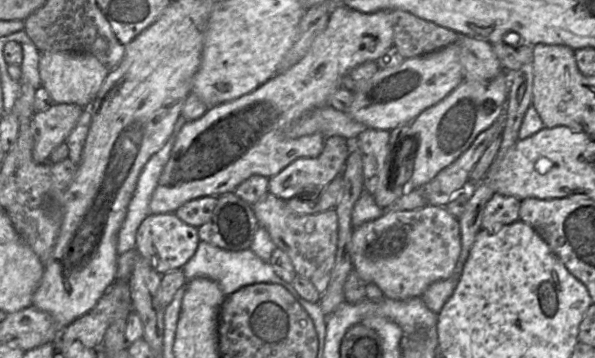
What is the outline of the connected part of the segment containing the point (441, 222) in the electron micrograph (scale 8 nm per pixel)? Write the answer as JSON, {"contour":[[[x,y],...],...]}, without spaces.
{"contour":[[[444,206],[385,211],[379,218],[355,227],[350,256],[352,269],[366,283],[375,284],[392,300],[420,297],[432,283],[449,278],[461,251],[458,219]]]}

